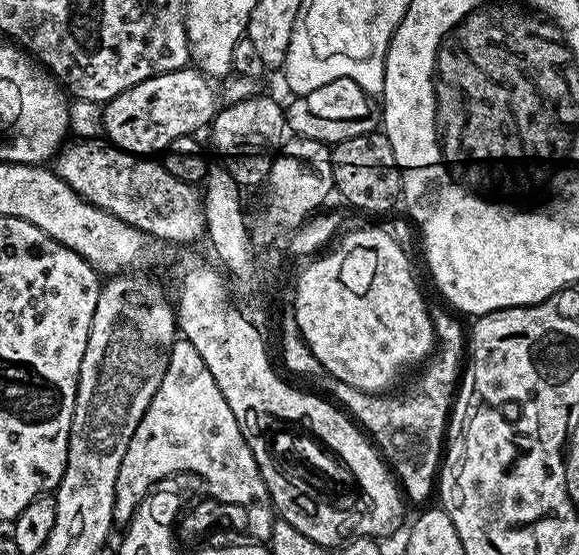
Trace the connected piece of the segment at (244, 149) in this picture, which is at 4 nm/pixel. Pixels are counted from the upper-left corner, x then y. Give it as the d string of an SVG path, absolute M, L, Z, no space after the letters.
M254 96L247 100L222 105L211 123L213 146L218 154L216 157L224 163L231 176L242 188L257 186L260 182L262 185L268 179L275 151L282 145L287 134L286 107L273 98L261 97Z

